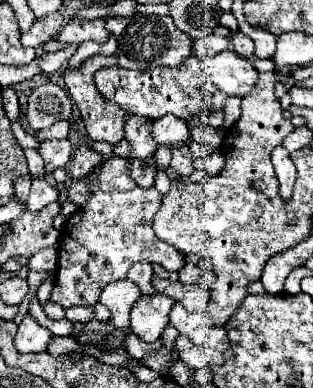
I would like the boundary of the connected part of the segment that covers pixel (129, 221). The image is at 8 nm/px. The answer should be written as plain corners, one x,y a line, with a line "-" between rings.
110,158
98,170
90,198
64,224
58,240
58,268
52,302
62,308
92,306
98,302
102,288
110,282
126,278
134,262
158,262
168,272
178,272
186,264
186,256
160,240
152,230
152,218
160,208
160,192
156,188
140,188
128,176
128,160

